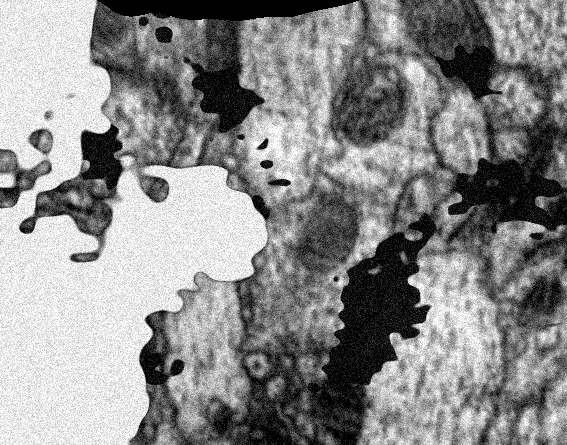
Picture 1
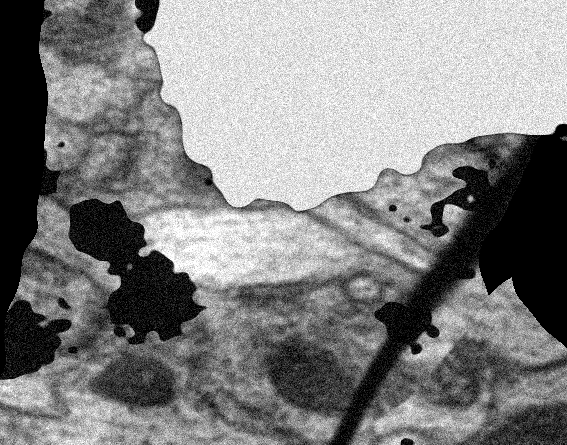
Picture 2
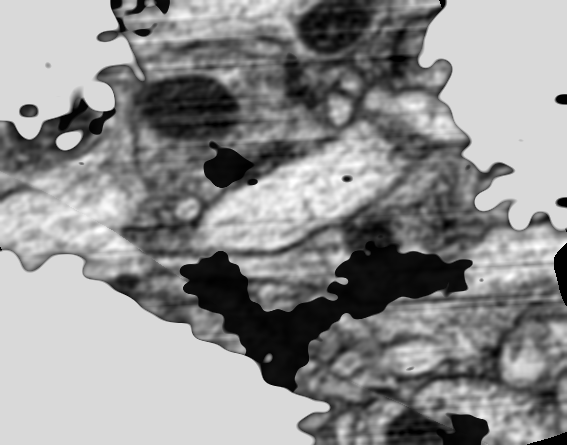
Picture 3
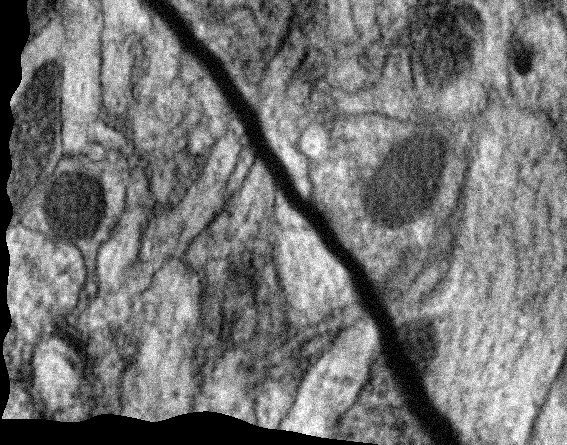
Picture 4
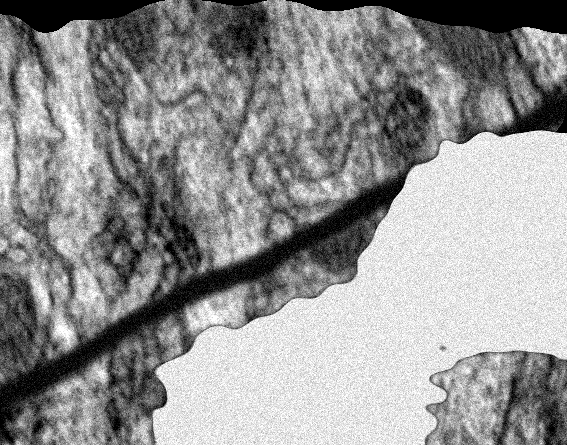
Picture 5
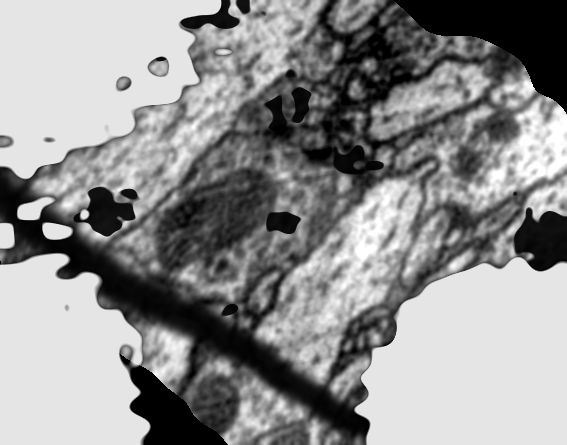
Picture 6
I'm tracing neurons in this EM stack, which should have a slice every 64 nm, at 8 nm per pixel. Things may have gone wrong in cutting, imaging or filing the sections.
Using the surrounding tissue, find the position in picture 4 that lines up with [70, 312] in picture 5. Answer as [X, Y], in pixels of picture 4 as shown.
[142, 202]

